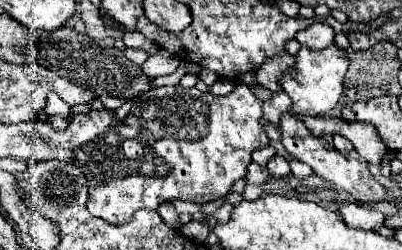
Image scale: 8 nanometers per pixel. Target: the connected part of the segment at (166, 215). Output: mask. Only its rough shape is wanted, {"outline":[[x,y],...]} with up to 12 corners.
{"outline":[[168,202],[158,208],[170,228],[180,228],[180,218]]}

